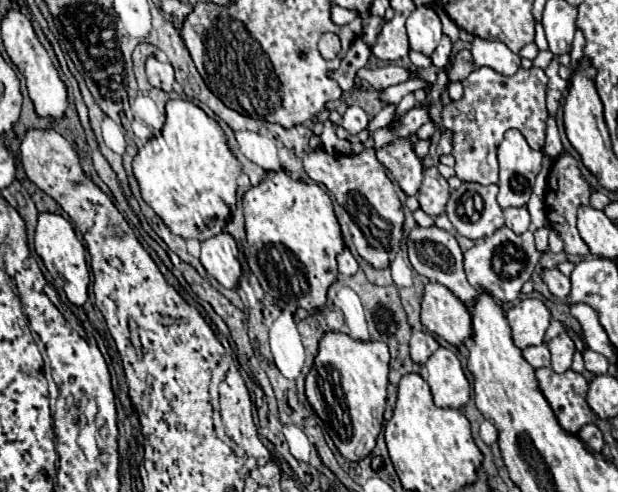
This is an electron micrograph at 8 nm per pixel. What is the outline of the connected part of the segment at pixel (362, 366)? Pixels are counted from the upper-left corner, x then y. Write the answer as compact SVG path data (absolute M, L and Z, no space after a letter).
M324 333L318 343L318 353L314 357L314 365L306 375L306 397L316 415L324 421L324 427L348 461L360 461L372 453L376 445L376 437L384 423L384 405L386 405L386 385L388 385L388 345L382 341L358 341L346 333Z

